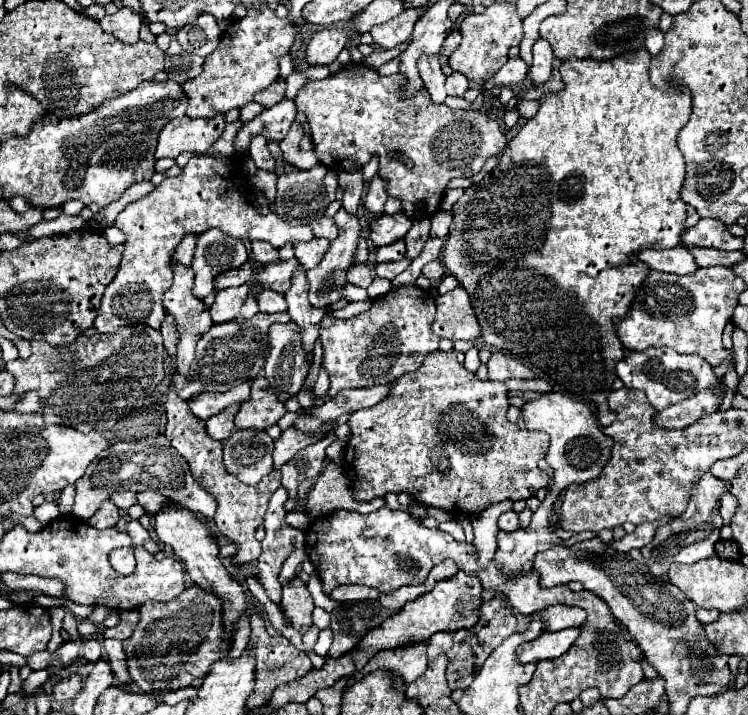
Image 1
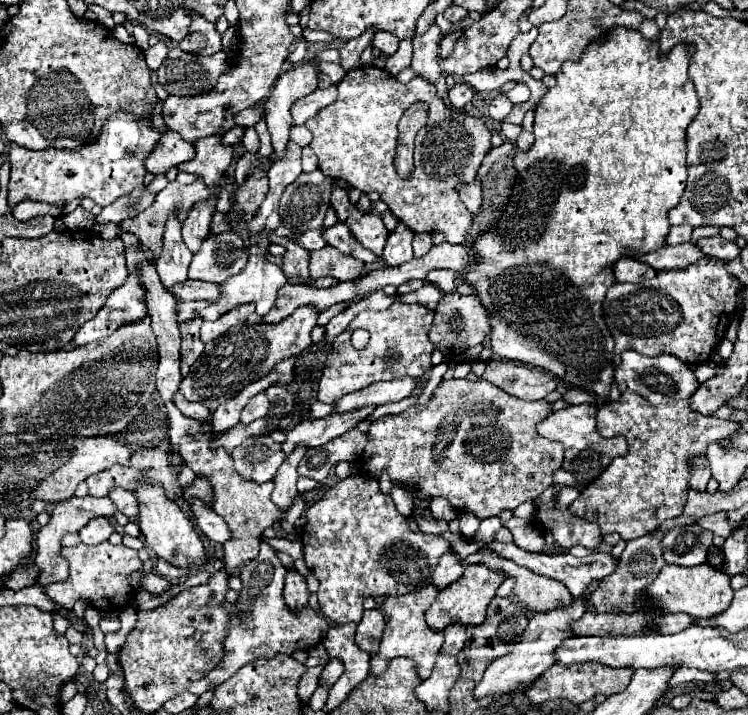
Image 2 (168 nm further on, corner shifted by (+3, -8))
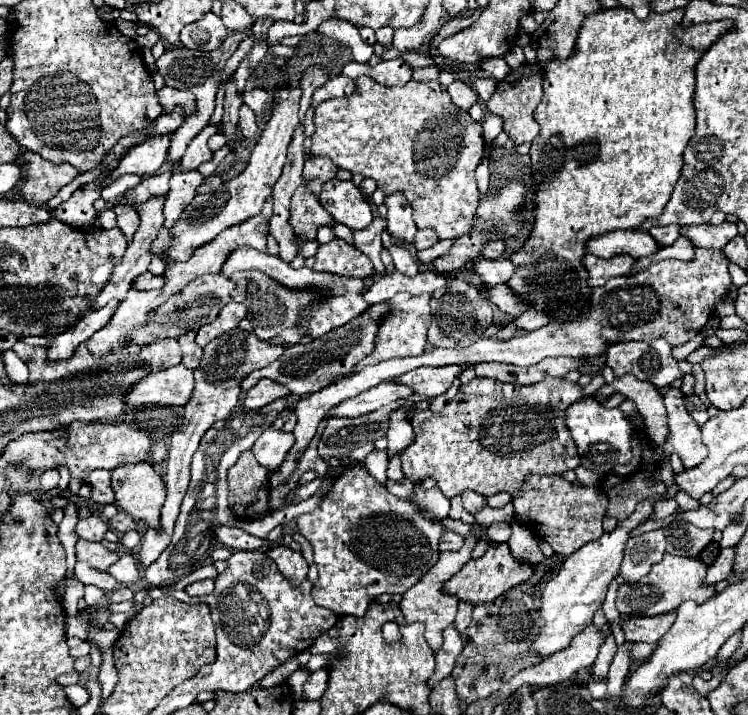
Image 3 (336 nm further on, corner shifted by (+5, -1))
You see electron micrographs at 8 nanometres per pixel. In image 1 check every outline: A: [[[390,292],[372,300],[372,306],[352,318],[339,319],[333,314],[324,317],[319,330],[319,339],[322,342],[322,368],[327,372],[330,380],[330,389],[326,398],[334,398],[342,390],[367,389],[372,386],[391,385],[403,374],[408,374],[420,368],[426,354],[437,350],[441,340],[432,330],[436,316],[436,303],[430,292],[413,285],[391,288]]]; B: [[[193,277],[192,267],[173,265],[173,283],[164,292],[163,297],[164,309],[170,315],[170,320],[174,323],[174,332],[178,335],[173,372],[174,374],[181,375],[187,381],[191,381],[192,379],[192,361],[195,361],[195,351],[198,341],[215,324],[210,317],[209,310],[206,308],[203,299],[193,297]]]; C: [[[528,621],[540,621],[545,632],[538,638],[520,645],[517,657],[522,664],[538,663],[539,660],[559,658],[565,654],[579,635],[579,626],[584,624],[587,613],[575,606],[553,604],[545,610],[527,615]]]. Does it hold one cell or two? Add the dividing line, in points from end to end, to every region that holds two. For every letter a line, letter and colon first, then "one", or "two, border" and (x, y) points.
A: one
B: one
C: two, border (578, 627), (571, 626), (557, 631), (545, 631)

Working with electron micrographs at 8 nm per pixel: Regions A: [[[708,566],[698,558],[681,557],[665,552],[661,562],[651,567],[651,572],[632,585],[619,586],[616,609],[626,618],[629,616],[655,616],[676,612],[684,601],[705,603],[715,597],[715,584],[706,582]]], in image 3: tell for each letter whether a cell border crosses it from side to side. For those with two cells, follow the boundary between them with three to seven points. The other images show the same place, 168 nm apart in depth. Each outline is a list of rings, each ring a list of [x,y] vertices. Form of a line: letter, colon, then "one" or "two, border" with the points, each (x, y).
A: one

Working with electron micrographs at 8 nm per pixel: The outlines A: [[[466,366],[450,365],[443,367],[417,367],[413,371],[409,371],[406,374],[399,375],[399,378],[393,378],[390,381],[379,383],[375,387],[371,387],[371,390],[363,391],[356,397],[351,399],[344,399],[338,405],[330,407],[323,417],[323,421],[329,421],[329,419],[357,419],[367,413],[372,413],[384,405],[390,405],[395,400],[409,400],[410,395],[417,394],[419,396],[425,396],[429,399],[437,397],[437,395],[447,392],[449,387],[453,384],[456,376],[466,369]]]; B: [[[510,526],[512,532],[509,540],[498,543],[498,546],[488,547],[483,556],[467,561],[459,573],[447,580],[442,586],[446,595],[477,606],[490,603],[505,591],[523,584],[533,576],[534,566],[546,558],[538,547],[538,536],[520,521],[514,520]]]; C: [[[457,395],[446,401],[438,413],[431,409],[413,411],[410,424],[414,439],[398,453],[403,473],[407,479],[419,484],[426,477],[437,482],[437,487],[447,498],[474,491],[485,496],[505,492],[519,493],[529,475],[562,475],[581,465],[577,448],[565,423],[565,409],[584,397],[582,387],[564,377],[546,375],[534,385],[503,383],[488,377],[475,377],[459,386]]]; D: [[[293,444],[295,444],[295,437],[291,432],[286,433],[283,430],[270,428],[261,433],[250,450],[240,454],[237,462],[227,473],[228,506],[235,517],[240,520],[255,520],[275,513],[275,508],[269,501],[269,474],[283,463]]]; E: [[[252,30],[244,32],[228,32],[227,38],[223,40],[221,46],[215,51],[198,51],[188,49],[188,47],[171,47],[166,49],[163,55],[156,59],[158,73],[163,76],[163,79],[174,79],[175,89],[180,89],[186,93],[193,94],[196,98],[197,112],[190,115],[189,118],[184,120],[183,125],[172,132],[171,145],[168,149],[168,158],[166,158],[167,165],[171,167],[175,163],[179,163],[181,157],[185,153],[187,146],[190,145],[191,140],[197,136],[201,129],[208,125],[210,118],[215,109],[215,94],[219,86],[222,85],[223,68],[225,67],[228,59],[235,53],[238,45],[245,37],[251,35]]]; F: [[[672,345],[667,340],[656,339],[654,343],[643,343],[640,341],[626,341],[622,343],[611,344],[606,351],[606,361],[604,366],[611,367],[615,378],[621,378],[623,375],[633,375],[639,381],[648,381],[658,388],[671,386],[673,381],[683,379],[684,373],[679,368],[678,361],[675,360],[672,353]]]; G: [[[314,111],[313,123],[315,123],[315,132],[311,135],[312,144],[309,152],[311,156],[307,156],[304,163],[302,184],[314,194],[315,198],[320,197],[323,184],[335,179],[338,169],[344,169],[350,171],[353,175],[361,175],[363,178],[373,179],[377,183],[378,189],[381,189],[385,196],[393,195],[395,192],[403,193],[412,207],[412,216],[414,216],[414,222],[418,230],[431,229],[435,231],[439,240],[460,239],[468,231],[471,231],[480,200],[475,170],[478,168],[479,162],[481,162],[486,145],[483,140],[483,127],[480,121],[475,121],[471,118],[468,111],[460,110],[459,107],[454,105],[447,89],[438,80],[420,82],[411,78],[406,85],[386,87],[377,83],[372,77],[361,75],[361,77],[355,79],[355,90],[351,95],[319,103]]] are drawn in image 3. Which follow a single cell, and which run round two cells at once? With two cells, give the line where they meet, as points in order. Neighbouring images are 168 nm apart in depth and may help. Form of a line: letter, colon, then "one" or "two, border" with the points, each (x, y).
A: two, border (390, 381), (405, 384), (414, 393)
B: two, border (506, 541), (506, 545), (516, 559), (533, 566)
C: one
D: two, border (249, 450), (254, 454), (254, 458), (270, 471)
E: one
F: one
G: two, border (310, 156), (326, 156), (338, 168)

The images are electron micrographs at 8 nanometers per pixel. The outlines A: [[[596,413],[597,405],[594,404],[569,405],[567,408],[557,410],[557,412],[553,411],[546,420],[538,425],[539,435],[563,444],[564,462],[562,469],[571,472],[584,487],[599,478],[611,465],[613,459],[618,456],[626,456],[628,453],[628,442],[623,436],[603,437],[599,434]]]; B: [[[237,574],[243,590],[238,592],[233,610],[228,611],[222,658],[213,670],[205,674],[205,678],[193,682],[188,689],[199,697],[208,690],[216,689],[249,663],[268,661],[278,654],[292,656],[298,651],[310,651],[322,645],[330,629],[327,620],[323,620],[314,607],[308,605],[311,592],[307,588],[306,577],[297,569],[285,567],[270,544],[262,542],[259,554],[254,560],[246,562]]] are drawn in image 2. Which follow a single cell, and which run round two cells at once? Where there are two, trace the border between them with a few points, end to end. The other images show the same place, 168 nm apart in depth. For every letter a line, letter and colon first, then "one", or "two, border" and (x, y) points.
A: one
B: two, border (288, 569), (283, 583), (284, 601), (293, 610), (298, 610), (308, 605)

